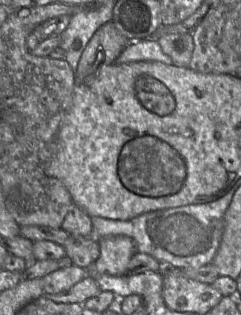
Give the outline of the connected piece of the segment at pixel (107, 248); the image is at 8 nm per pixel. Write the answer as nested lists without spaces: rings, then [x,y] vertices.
[[[123,235],[107,236],[98,239],[100,254],[88,270],[94,275],[125,275],[132,256],[137,252],[134,241]]]

